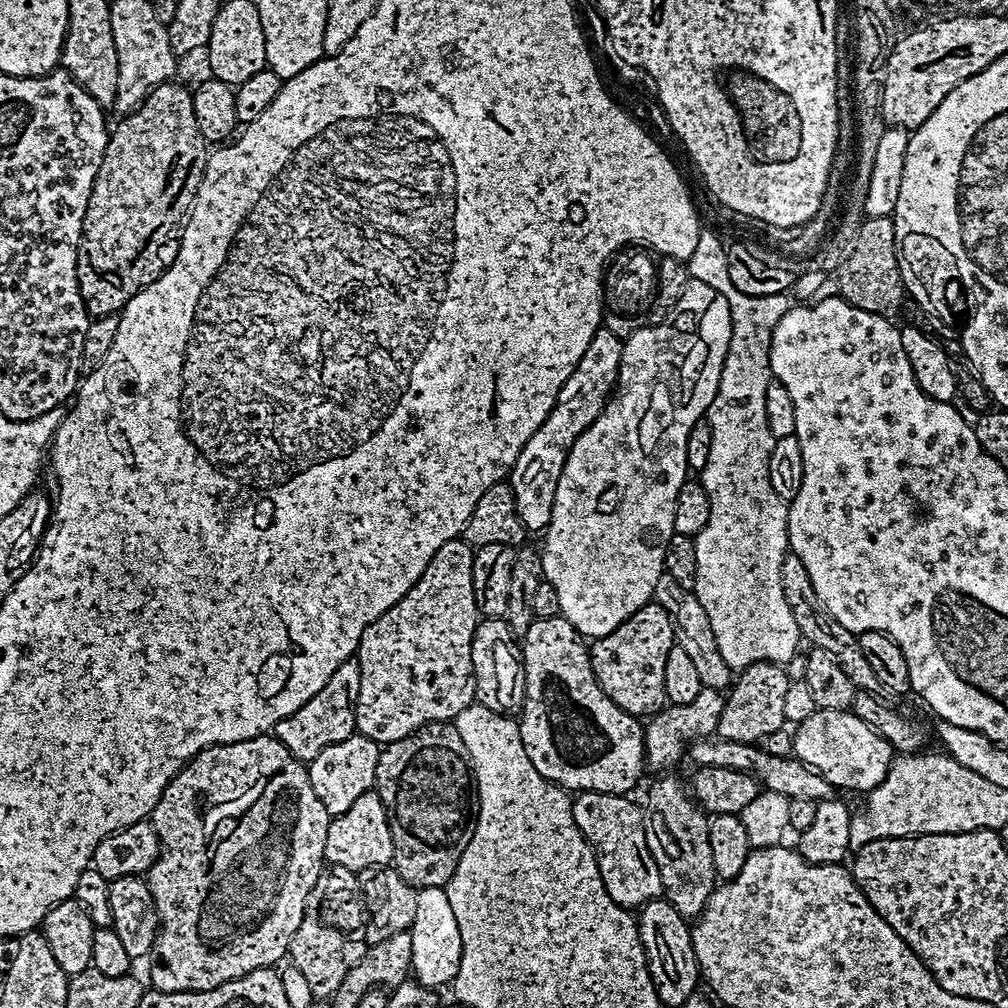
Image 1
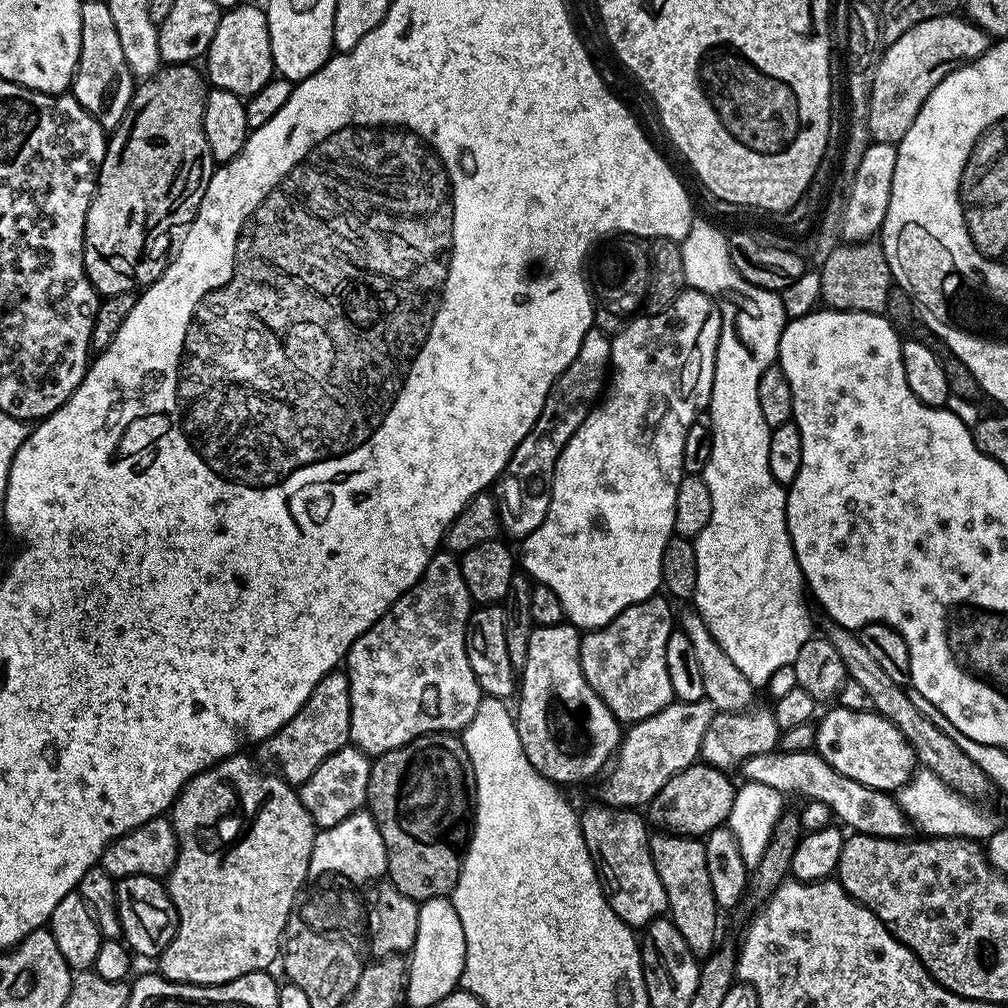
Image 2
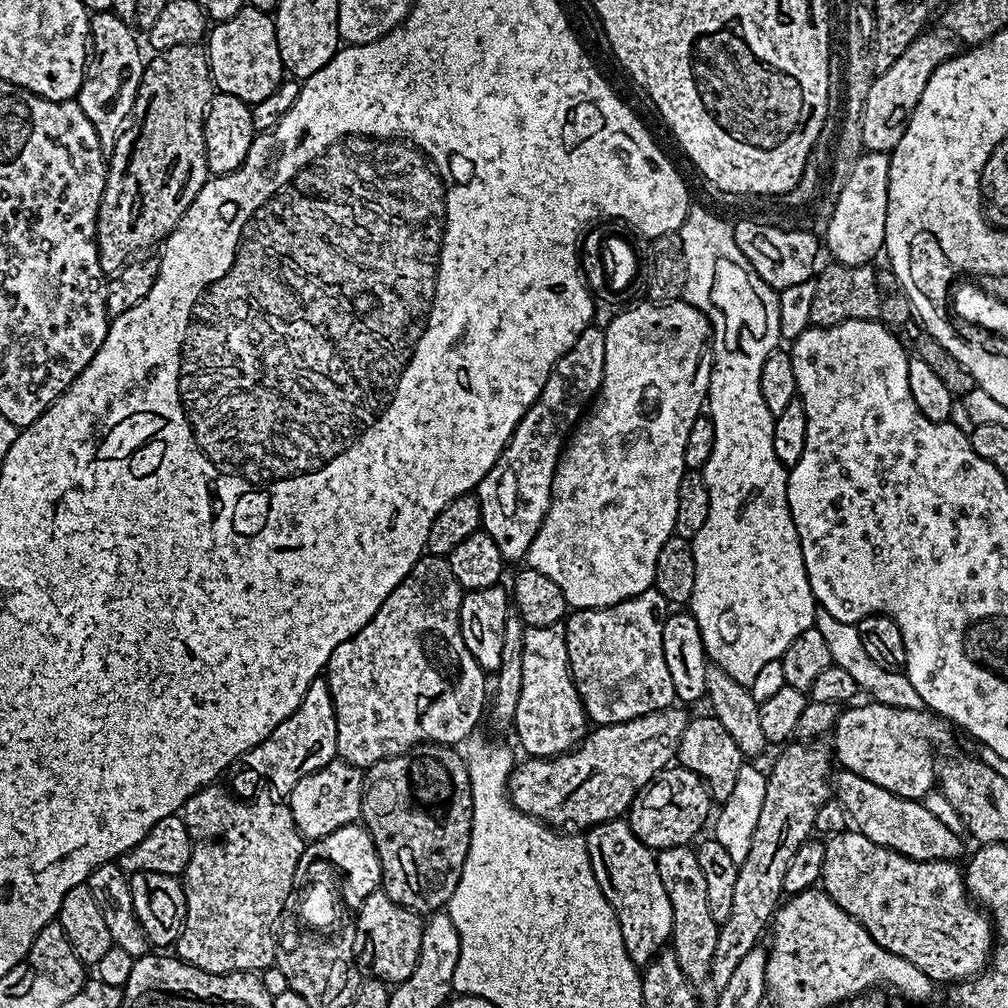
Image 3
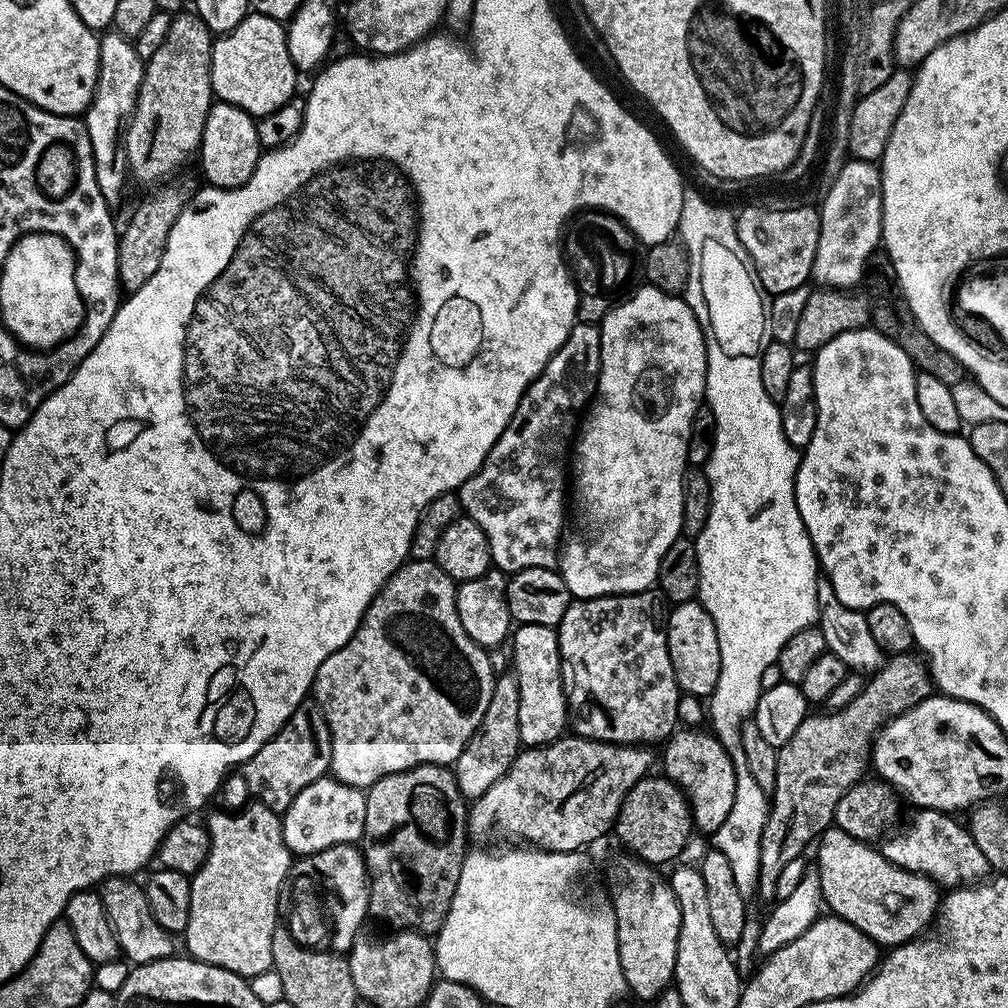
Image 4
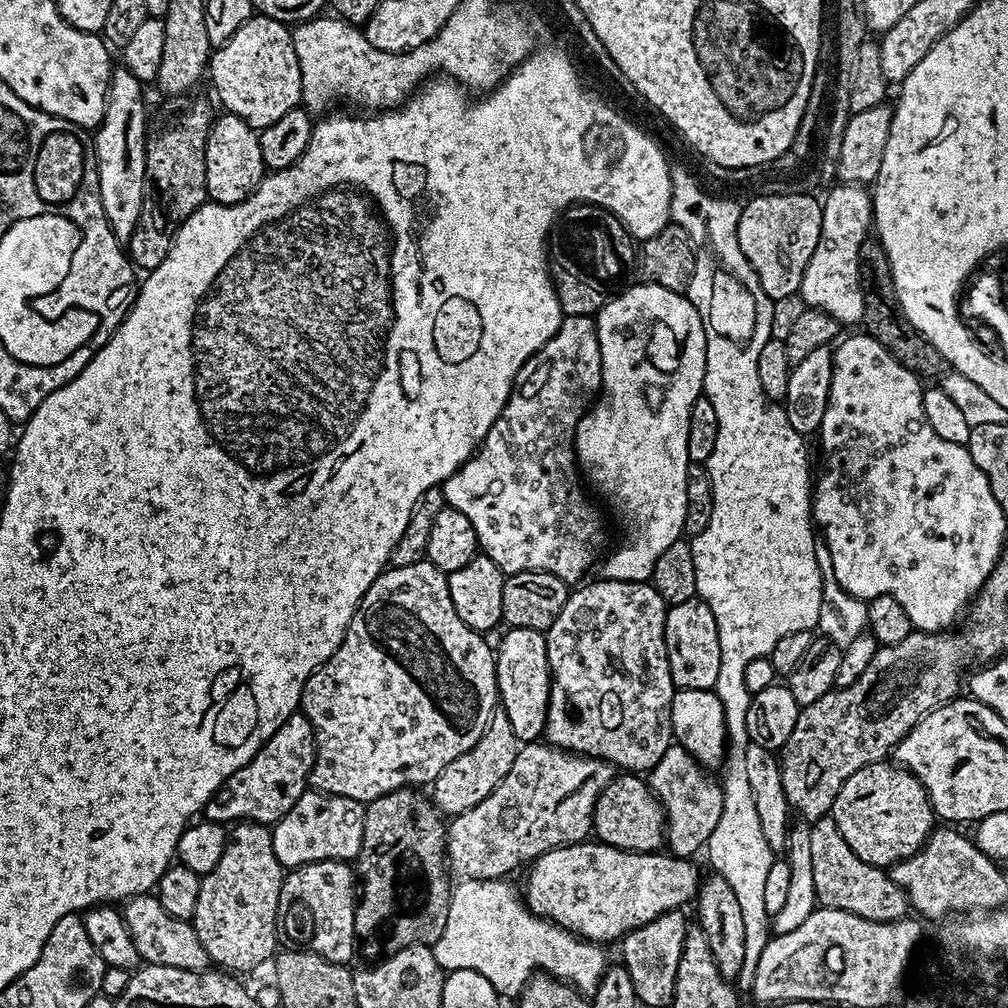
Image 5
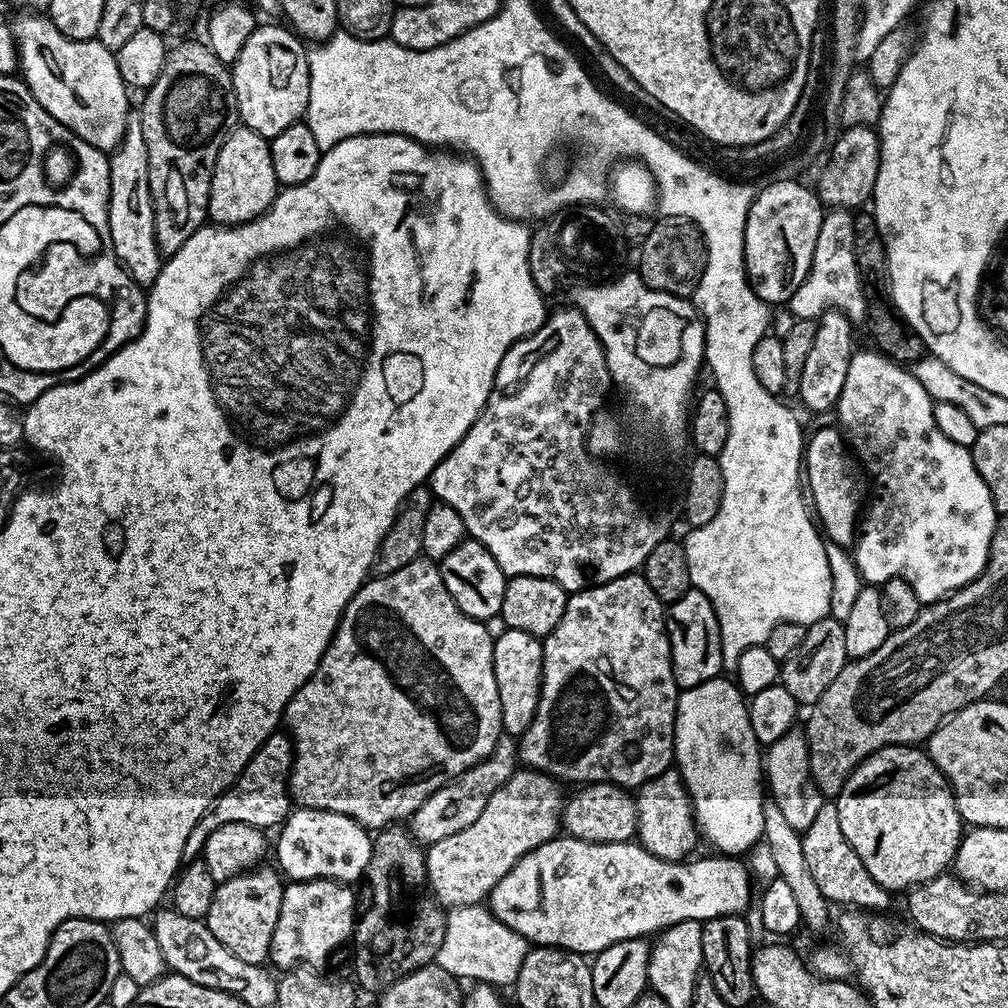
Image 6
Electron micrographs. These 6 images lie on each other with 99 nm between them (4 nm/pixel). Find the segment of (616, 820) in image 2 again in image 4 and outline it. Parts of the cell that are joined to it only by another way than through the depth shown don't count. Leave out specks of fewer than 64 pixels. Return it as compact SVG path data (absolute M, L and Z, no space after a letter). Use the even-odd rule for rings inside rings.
M631 854L616 856L608 868L612 879L612 912L616 915L616 933L618 934L618 958L622 962L622 974L628 984L628 992L638 999L651 1002L660 996L674 980L676 959L678 958L678 930L682 926L682 910L674 898L669 881L659 876L653 865L645 864Z

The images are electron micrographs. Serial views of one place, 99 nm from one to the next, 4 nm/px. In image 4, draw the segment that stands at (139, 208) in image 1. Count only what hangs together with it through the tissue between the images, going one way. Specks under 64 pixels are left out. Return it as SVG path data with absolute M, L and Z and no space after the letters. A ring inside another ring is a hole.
M192 10L172 16L170 30L158 50L144 65L144 77L136 99L136 111L124 134L128 170L133 181L156 186L167 181L188 159L200 151L202 130L214 103L212 45L214 33Z

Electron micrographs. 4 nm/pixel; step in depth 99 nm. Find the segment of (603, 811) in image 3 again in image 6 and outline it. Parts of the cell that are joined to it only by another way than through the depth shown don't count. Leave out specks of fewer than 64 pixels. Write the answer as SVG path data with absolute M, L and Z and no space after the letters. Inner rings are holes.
M517 770L501 788L494 790L494 795L486 802L482 818L478 818L478 822L466 826L466 830L458 834L450 834L450 838L442 838L442 842L427 845L424 857L424 865L428 871L427 887L436 903L445 910L451 910L487 901L494 886L498 886L498 882L525 854L542 846L547 840L556 839L562 824L562 805L566 799L566 792L559 787L563 788L544 772Z

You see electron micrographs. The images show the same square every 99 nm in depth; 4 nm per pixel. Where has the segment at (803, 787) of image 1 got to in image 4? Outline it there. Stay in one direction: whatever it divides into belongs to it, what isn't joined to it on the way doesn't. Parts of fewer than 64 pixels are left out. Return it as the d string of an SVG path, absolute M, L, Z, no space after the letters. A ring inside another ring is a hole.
M925 808L915 814L917 816L905 832L893 831L879 845L880 853L890 862L894 862L894 866L911 872L921 872L944 890L971 886L989 875L990 865L986 854L982 854L978 842L974 842L961 821L960 824L956 821L959 819L955 815L935 812L933 808Z

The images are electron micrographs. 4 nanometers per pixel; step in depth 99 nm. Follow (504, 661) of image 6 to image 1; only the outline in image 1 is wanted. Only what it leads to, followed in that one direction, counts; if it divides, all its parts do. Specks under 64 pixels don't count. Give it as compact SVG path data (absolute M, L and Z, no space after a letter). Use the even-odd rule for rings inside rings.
M551 616L541 620L533 619L532 625L526 630L522 638L522 663L524 665L524 707L518 716L520 733L522 734L522 746L526 746L526 758L534 762L534 770L542 774L552 784L558 784L565 790L571 790L573 793L582 792L618 792L621 794L631 793L631 788L640 780L640 775L646 772L646 761L644 759L644 729L645 725L637 717L629 712L623 712L619 706L598 686L596 675L592 669L592 658L589 645L585 637L580 635L571 622L565 616Z

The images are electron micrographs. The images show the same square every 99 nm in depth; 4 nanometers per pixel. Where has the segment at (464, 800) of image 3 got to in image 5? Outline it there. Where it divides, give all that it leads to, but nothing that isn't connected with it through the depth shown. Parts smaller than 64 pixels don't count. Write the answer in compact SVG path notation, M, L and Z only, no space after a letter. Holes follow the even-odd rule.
M415 787L399 788L390 794L386 794L382 798L369 800L366 804L364 829L362 830L362 846L360 847L360 855L357 856L354 861L354 868L358 873L358 880L363 888L363 891L359 893L356 906L356 938L362 945L362 952L365 952L368 956L376 956L372 958L393 956L398 950L406 950L406 946L414 946L415 944L434 946L438 942L438 938L442 938L442 930L446 930L446 914L450 914L450 902L452 901L452 890L454 887L453 881L448 881L450 869L446 863L448 830L445 817L439 812L431 799L426 798L425 793L423 796L420 792L423 791L417 790Z

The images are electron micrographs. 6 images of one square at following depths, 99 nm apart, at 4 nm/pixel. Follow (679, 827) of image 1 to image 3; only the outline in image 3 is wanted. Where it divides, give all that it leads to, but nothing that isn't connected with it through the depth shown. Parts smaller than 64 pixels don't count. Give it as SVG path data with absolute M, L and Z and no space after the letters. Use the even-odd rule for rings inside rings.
M691 847L661 848L655 853L658 866L658 878L666 886L672 911L672 939L670 951L678 958L682 974L689 982L707 981L710 974L710 960L714 958L714 946L718 946L720 925L710 918L710 905L706 899L706 881L702 869L698 867L698 858Z

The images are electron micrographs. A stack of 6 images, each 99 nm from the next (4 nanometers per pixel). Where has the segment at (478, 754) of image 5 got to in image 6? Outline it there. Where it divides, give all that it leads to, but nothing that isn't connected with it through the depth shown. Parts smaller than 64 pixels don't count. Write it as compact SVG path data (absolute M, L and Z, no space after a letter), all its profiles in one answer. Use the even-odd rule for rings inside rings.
M504 734L494 746L494 750L485 760L479 760L470 770L451 780L446 786L434 790L418 810L410 818L410 831L417 844L427 846L434 842L442 842L442 838L450 838L450 834L458 834L466 830L482 818L482 809L492 795L518 770L518 744L513 737Z

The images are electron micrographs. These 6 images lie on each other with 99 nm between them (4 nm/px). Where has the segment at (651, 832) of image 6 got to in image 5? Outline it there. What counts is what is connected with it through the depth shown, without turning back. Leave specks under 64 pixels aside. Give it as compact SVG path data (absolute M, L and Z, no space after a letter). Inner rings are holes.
M673 742L658 758L646 779L664 809L666 821L666 848L673 856L695 857L695 852L707 845L714 826L722 818L724 789L719 779L711 780L709 773L685 750L681 744Z

